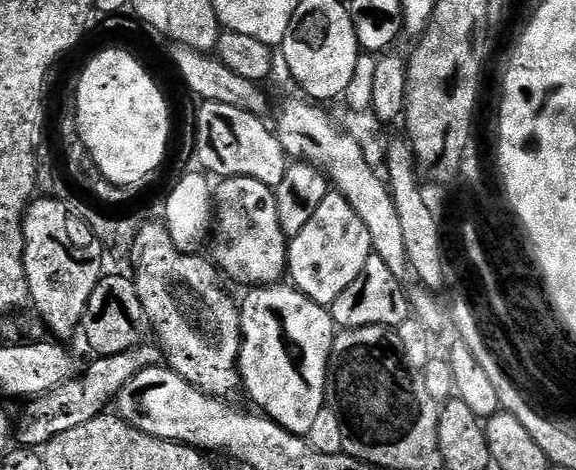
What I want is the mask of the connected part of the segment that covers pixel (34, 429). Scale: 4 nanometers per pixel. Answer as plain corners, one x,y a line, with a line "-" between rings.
143,345
134,351
123,355
107,355
95,358
94,364
83,373
82,379
71,377
58,387
52,388
48,393
33,396
25,404
26,407
19,415
16,415
16,439
26,449
42,449
46,443
52,441
57,434
65,433
78,425
85,425
88,421
107,410
106,407
115,402
120,389
136,373
140,373
149,367
157,367
163,362
162,348
158,345

